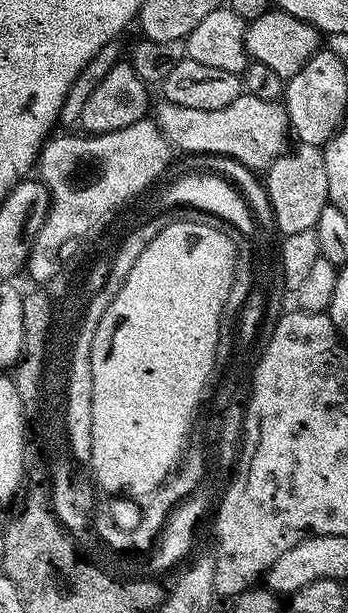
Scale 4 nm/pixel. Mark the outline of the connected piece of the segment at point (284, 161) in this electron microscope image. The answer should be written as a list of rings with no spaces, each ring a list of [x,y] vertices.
[[[298,143],[290,147],[285,155],[269,165],[264,173],[263,183],[274,212],[276,231],[282,237],[316,229],[319,214],[323,214],[329,203],[325,154],[318,145]]]

